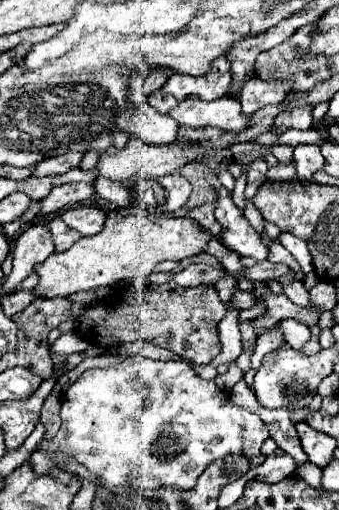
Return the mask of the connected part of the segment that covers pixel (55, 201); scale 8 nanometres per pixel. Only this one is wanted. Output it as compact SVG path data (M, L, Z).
M70 183L70 185L60 185L60 187L54 187L52 193L42 199L42 213L48 215L48 213L56 213L56 211L62 211L62 209L68 209L68 207L74 207L86 199L92 199L94 197L94 187L90 183Z

